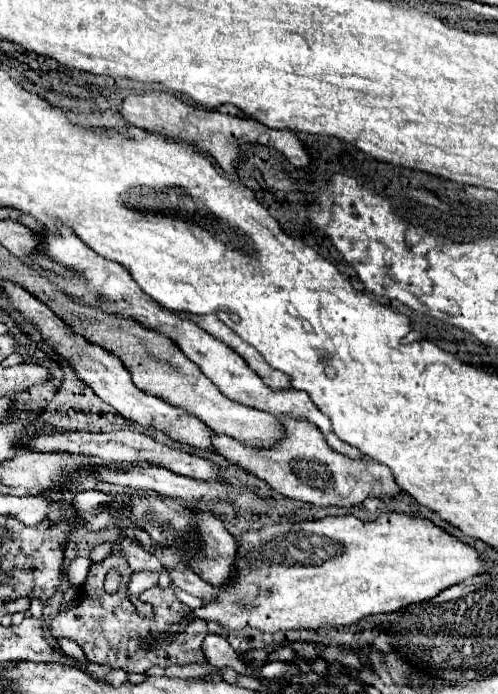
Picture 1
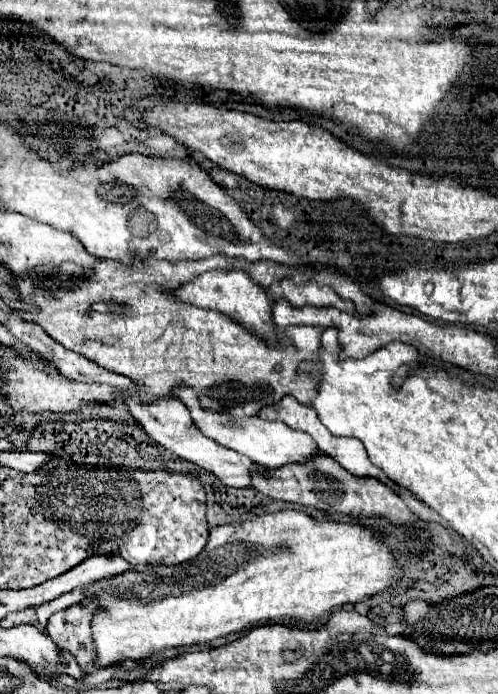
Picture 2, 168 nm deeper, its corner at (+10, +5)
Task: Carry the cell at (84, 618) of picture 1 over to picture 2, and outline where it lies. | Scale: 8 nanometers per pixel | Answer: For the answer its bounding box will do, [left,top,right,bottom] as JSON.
[46,605,96,673]

